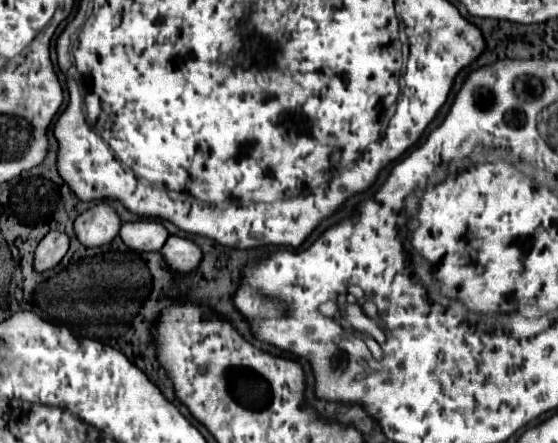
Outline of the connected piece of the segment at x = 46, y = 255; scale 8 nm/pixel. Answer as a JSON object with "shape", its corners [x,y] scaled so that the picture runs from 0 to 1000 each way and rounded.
{"shape":[[[111,524],[82,528],[61,569],[61,609],[82,614],[93,609],[122,564],[122,533]]]}

